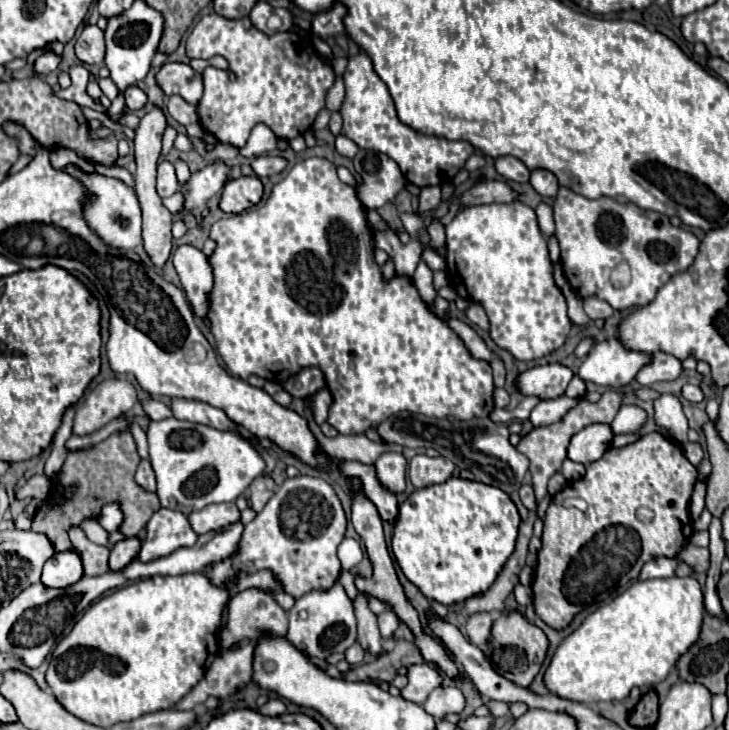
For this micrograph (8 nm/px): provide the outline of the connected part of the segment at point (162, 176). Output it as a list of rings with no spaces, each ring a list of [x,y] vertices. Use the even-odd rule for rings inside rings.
[[[162,160],[158,164],[158,184],[156,190],[160,194],[160,198],[168,198],[178,190],[178,180],[176,180],[176,172],[174,166],[166,160]]]

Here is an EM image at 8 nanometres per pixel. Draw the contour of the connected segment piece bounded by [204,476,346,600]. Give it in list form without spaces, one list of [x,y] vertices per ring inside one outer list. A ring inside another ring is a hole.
[[[314,476],[286,478],[264,510],[244,526],[238,554],[234,554],[234,558],[226,558],[226,562],[218,562],[218,566],[210,566],[210,570],[204,570],[204,576],[208,576],[214,586],[228,588],[228,584],[242,572],[254,574],[258,570],[270,570],[282,590],[298,600],[310,590],[326,590],[334,586],[340,574],[336,548],[344,540],[344,534],[346,516],[328,482]],[[282,518],[288,518],[288,536],[284,532]]]

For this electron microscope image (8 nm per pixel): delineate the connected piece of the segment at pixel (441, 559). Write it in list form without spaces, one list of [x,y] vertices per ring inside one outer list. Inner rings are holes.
[[[448,478],[444,484],[434,484],[412,492],[398,508],[398,520],[394,524],[392,552],[404,572],[404,576],[428,598],[444,606],[464,602],[472,596],[484,594],[500,570],[514,552],[520,526],[520,514],[506,492],[494,486],[486,486],[476,480]]]

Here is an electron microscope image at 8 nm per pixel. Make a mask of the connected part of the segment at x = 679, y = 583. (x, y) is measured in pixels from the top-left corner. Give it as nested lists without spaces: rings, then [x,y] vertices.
[[[672,576],[666,580],[640,580],[632,584],[624,594],[616,596],[610,604],[598,608],[590,614],[582,626],[570,634],[556,650],[552,664],[546,670],[546,688],[560,698],[594,704],[600,700],[622,700],[632,688],[656,686],[668,678],[674,662],[698,640],[698,630],[702,628],[704,614],[704,594],[696,578]]]

